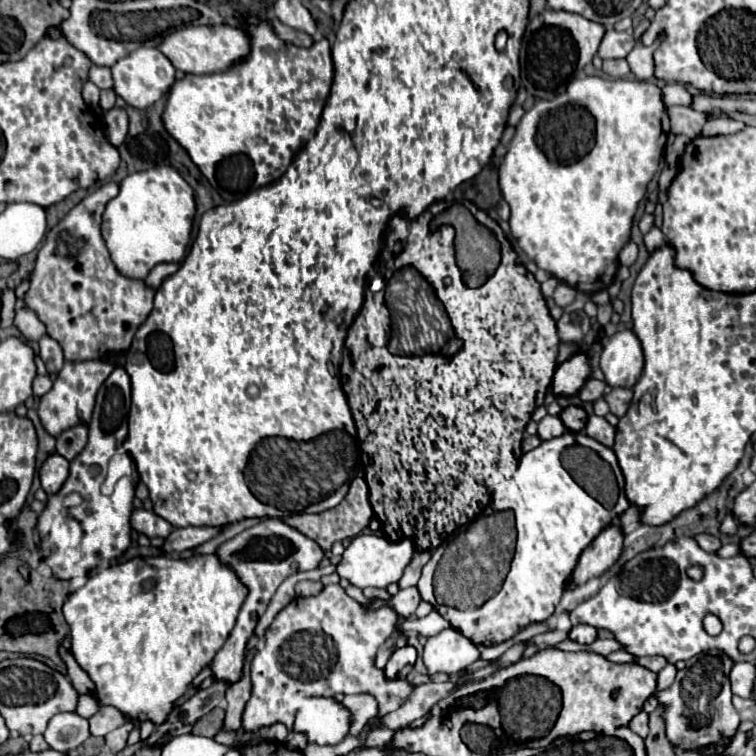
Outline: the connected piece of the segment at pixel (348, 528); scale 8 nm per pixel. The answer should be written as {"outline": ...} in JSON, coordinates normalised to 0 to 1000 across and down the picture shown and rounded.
{"outline":[[[472,631],[472,634],[464,636],[464,647],[462,647],[459,657],[448,665],[448,671],[440,671],[438,676],[427,676],[422,681],[406,681],[406,679],[385,681],[385,687],[380,687],[380,692],[385,697],[390,697],[393,702],[398,702],[401,708],[419,716],[425,721],[425,726],[433,731],[443,716],[456,716],[456,713],[472,710],[488,694],[491,684],[493,684],[493,673],[491,673],[491,665],[488,665],[485,639],[483,639],[483,634]]]}

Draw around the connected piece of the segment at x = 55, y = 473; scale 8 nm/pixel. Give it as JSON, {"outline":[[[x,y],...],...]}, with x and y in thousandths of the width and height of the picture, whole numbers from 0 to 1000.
{"outline":[[[78,599],[65,602],[54,620],[52,620],[52,631],[54,631],[54,644],[60,647],[62,655],[70,655],[73,649],[78,649],[78,644],[86,639],[91,628],[91,610],[86,604],[81,604]]]}

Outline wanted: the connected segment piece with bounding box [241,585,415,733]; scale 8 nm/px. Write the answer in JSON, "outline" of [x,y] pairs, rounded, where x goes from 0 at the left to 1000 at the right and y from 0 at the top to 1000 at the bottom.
{"outline":[[[433,774],[411,790],[390,790],[351,835],[351,858],[332,872],[335,909],[319,951],[321,967],[337,970],[364,956],[388,964],[396,925],[440,922],[446,917],[493,919],[501,943],[488,951],[488,962],[504,962],[504,948],[528,938],[549,911],[538,898],[512,898],[507,885],[496,882],[496,864],[522,835],[525,819],[528,813],[515,800],[501,806],[480,803],[451,774]]]}

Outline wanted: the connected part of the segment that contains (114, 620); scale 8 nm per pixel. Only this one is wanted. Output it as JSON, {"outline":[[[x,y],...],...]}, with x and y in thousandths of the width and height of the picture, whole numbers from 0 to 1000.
{"outline":[[[221,734],[194,737],[194,739],[181,737],[181,739],[173,739],[168,745],[160,745],[160,747],[147,747],[139,755],[118,763],[118,769],[107,779],[102,779],[99,784],[94,784],[89,790],[89,795],[83,800],[83,813],[86,813],[86,821],[91,824],[94,864],[97,864],[99,874],[107,880],[107,885],[126,903],[128,927],[134,933],[155,935],[160,940],[160,946],[171,954],[179,954],[179,951],[200,954],[200,956],[205,956],[205,962],[210,962],[226,946],[226,940],[231,935],[231,927],[247,917],[247,911],[253,909],[253,901],[266,890],[269,882],[274,882],[279,877],[284,864],[298,851],[300,840],[306,837],[306,832],[313,821],[316,806],[319,806],[324,790],[327,790],[327,779],[316,771],[313,761],[303,750],[295,750],[295,745],[290,745],[287,734],[258,734],[258,737],[250,737],[250,739],[229,739],[229,737],[221,737]]]}

